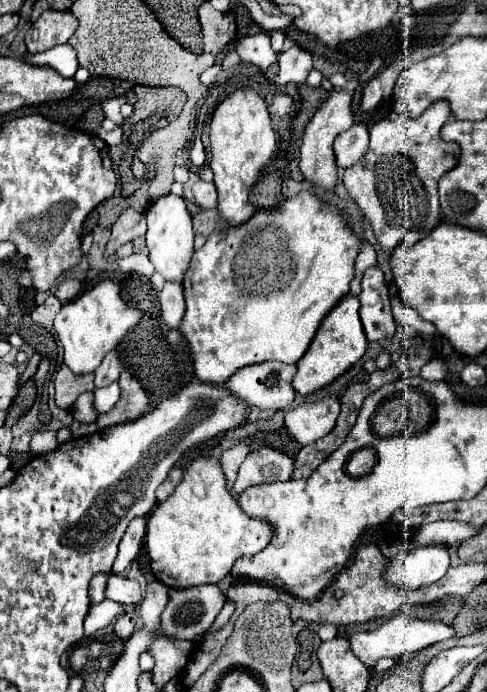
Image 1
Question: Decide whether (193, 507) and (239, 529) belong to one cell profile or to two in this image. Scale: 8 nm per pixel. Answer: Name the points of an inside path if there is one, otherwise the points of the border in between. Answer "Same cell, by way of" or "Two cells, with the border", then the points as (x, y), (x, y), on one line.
Same cell, by way of (226, 516)

